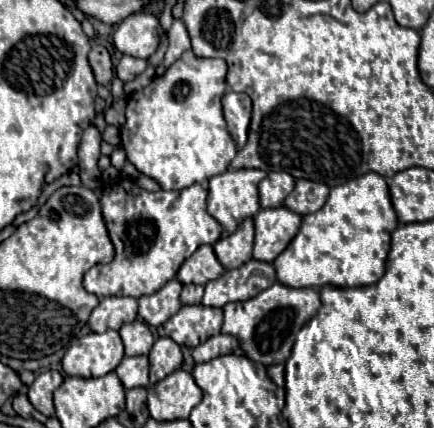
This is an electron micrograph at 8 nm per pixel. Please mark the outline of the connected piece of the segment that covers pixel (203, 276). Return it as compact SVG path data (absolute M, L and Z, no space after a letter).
M205 244L199 246L195 254L183 262L177 272L177 280L181 284L207 284L211 280L217 280L223 272L225 270L213 252L213 246Z

